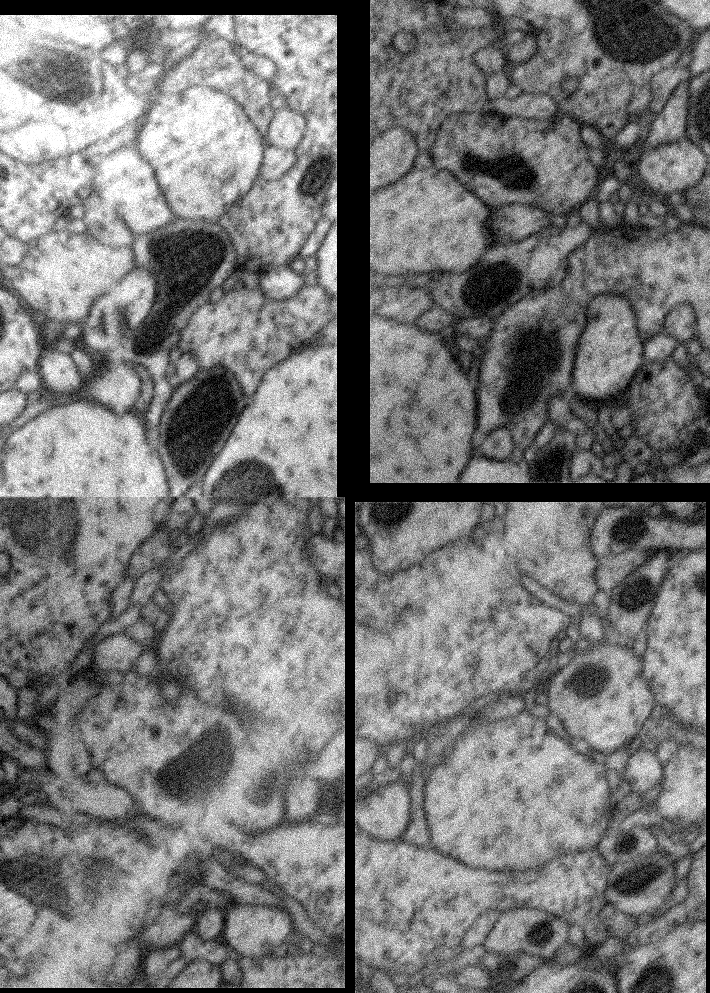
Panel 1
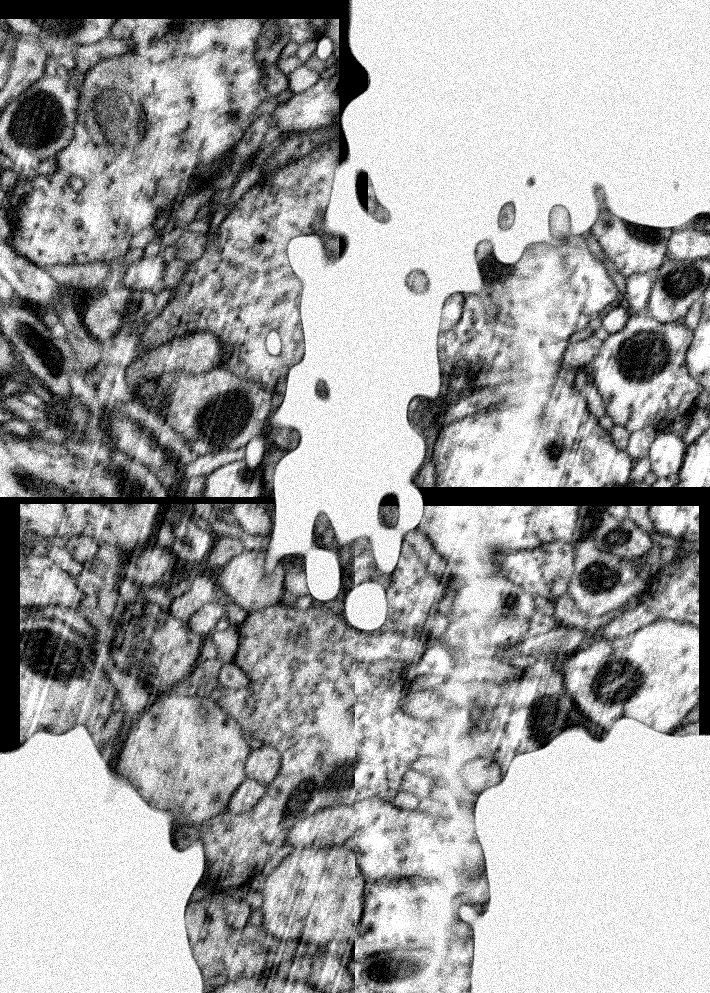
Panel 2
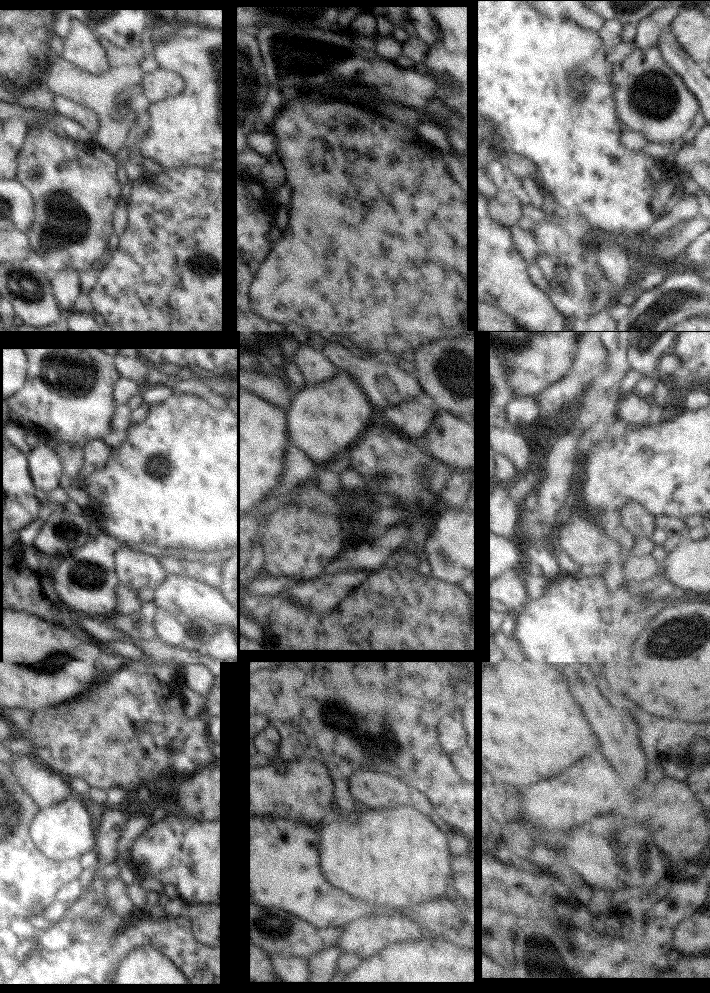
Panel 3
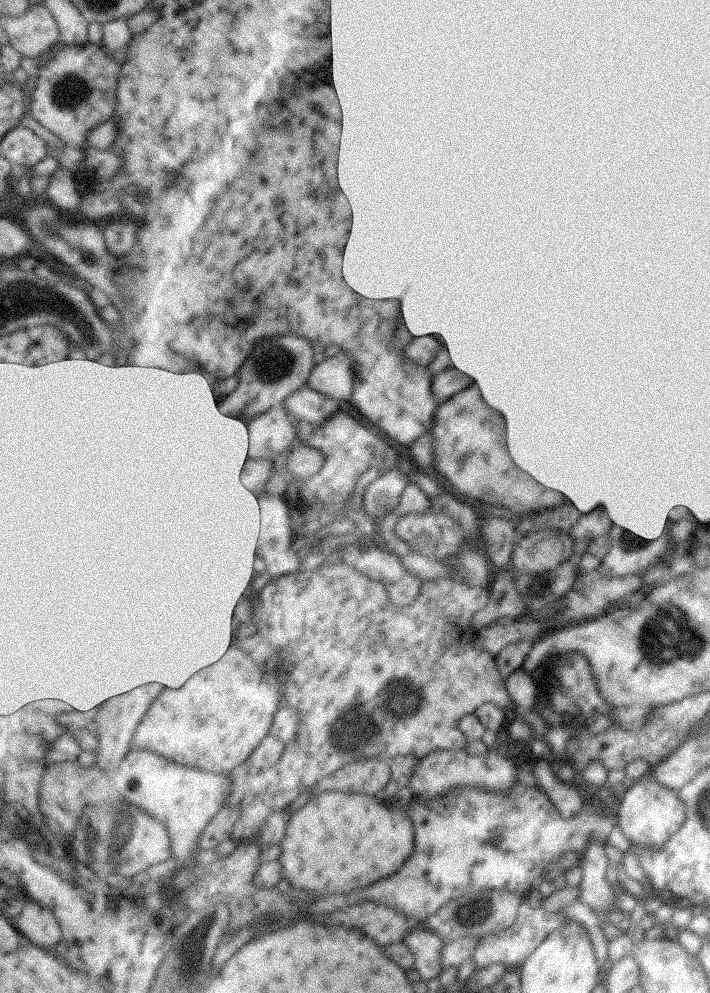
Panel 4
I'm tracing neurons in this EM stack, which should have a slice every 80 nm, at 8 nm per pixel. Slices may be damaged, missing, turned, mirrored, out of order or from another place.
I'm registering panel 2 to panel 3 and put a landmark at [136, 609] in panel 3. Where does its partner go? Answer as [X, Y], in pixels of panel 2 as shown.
[542, 611]

